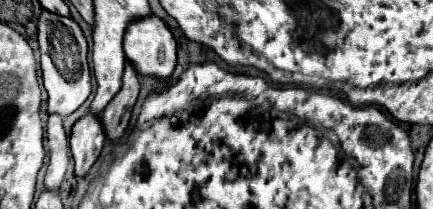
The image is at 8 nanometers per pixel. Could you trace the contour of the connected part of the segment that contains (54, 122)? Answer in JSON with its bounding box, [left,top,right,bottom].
[44,115,68,191]

